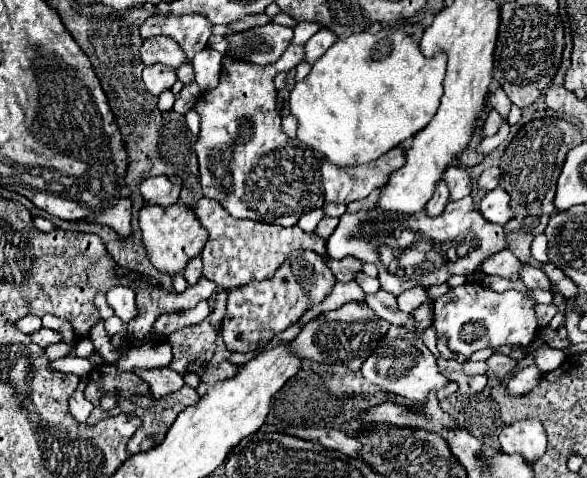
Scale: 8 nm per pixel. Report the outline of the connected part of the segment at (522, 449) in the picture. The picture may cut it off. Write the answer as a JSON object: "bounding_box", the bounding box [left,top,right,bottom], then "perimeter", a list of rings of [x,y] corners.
{"bounding_box":[499,420,546,462],"perimeter":[[[520,420],[504,426],[499,434],[499,443],[505,453],[518,452],[530,462],[538,460],[546,452],[544,428],[538,420]]]}

